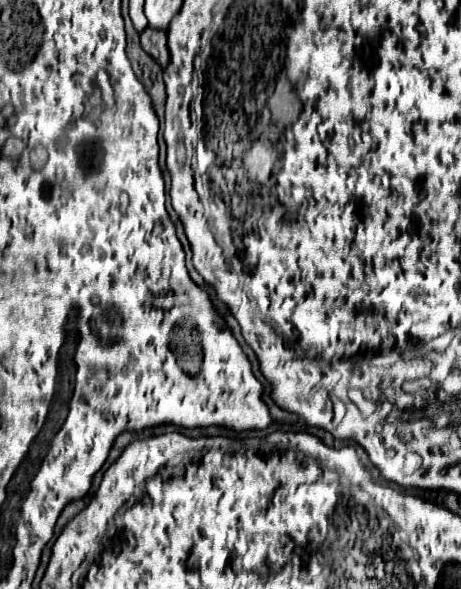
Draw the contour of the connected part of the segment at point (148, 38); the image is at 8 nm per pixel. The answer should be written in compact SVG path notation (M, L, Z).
M145 28L141 32L141 48L161 66L165 68L169 62L169 50L167 50L167 34L163 30Z

